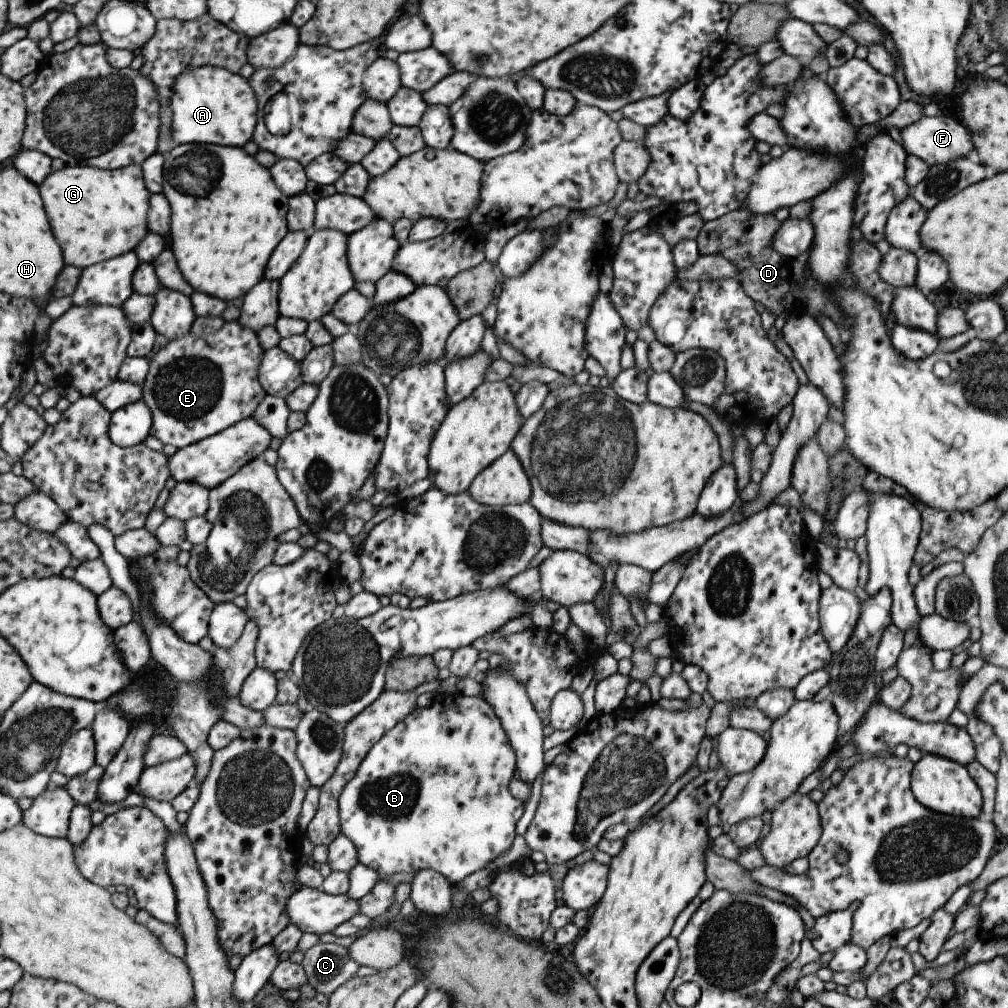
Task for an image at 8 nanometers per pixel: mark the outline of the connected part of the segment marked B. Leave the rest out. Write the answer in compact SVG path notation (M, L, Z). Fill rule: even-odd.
M459 692L451 695L437 696L427 707L415 707L403 720L400 720L392 729L386 730L369 752L359 763L355 774L342 788L337 796L338 814L340 818L340 832L352 840L357 853L358 862L372 868L379 877L391 876L396 872L414 874L418 870L431 869L447 879L450 885L461 882L465 876L481 870L496 856L505 852L511 846L517 831L515 822L523 812L523 803L509 793L507 784L515 776L516 758L507 735L501 728L499 719L492 711L491 706L481 697L466 697Z

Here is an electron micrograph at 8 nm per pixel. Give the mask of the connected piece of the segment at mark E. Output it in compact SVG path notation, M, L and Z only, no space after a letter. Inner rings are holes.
M225 321L219 330L209 333L207 337L189 332L185 336L168 341L165 347L148 360L148 373L141 386L140 399L152 414L149 435L158 438L163 445L171 444L180 449L251 417L266 395L257 378L257 367L263 353L257 335L237 321Z

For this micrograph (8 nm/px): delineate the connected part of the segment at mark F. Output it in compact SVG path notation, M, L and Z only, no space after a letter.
M945 115L923 116L913 124L902 129L900 136L903 140L906 154L918 156L929 167L931 165L953 161L956 158L965 157L966 154L969 154L974 149L970 132L961 126L956 119Z

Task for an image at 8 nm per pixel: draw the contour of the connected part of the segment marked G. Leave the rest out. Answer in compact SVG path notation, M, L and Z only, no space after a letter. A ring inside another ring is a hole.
M87 165L64 166L51 171L38 191L65 265L84 269L133 251L148 233L146 212L151 194L145 188L140 165L115 170Z

